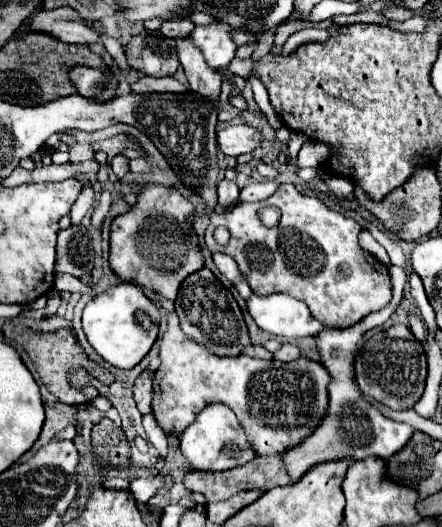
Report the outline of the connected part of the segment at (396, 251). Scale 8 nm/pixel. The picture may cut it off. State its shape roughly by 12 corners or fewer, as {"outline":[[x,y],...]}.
{"outline":[[367,223],[371,235],[385,247],[391,265],[405,265],[403,249],[375,223]]}

